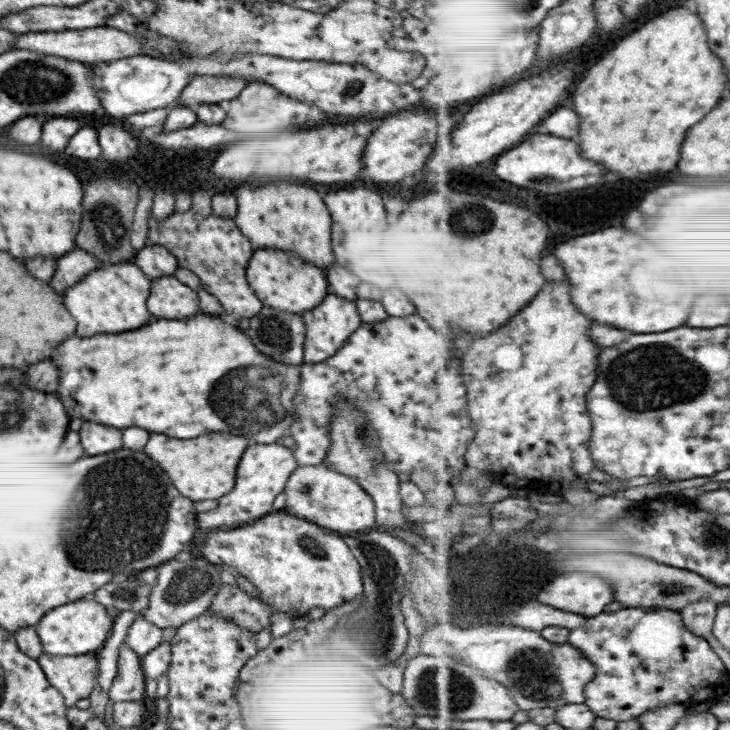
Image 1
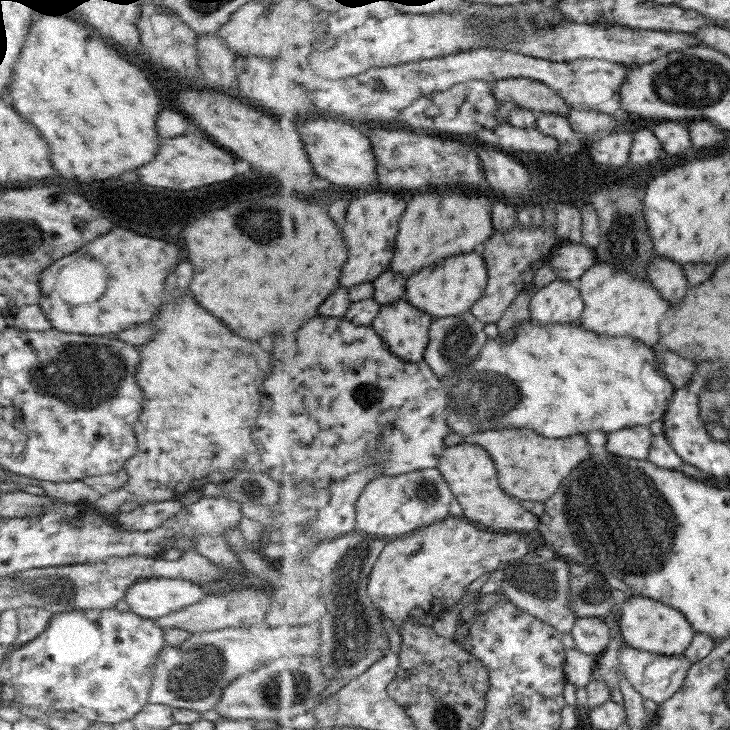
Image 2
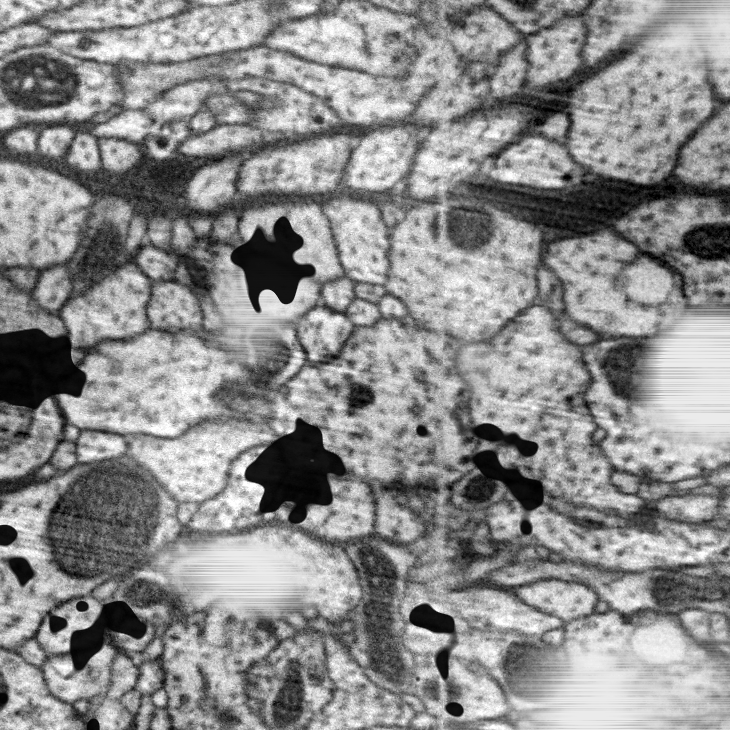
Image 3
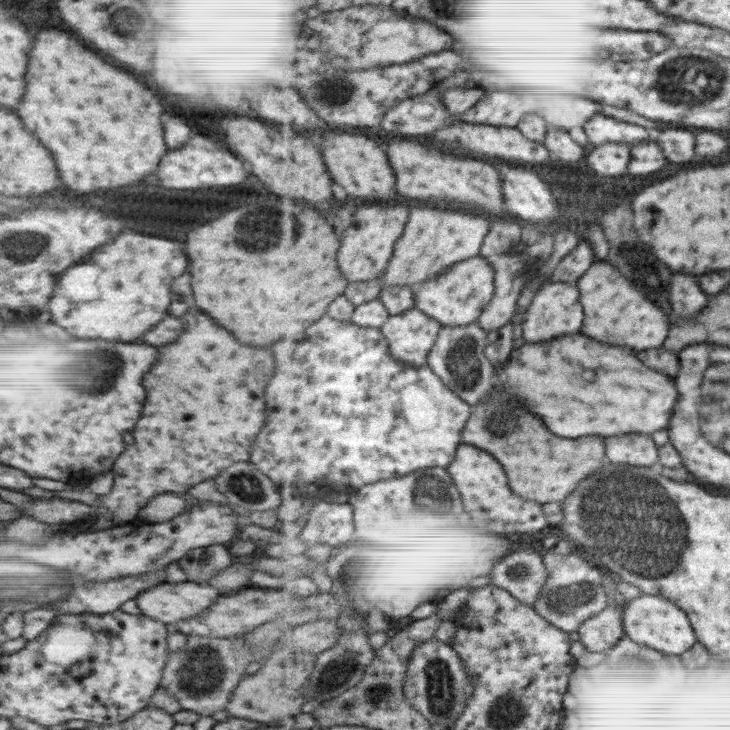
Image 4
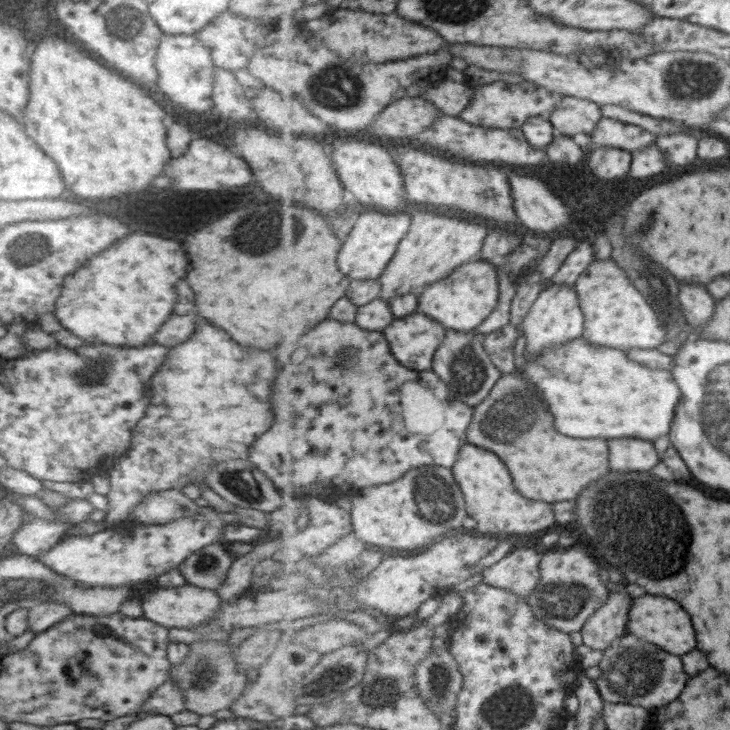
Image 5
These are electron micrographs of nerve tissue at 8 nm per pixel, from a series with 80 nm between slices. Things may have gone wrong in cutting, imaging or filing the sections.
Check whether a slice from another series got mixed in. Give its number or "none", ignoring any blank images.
none

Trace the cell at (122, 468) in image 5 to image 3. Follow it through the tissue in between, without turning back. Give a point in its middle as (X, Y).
(529, 404)

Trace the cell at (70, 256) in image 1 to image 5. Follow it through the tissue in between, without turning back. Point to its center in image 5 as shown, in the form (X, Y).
(698, 306)

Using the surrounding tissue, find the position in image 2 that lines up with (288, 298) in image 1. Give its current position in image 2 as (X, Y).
(441, 298)

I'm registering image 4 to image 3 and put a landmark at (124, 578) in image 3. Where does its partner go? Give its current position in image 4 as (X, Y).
(605, 578)

